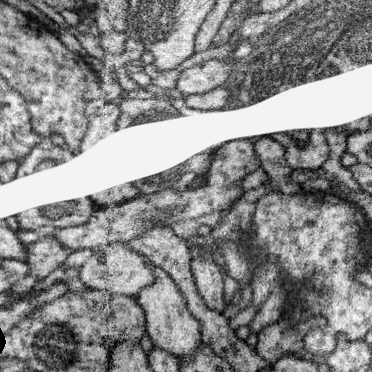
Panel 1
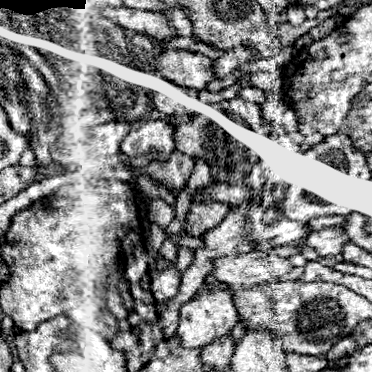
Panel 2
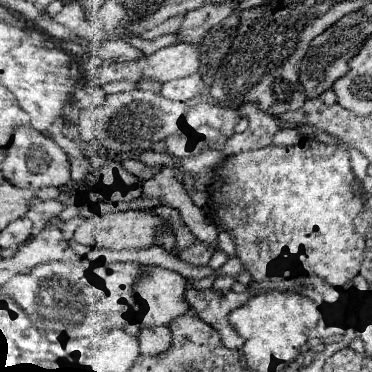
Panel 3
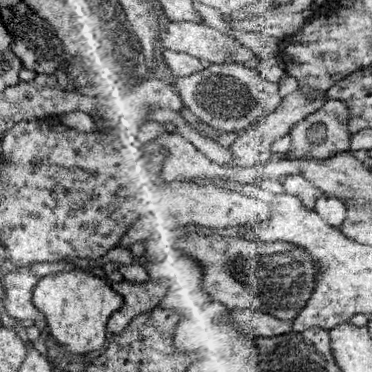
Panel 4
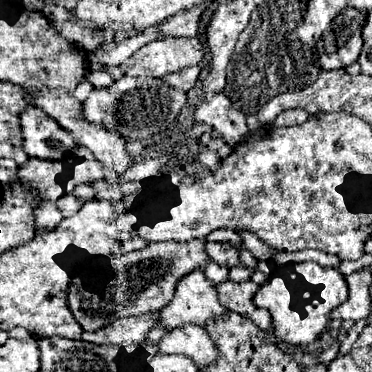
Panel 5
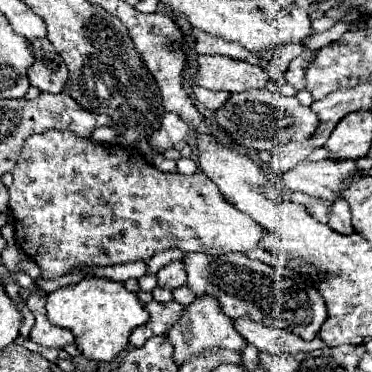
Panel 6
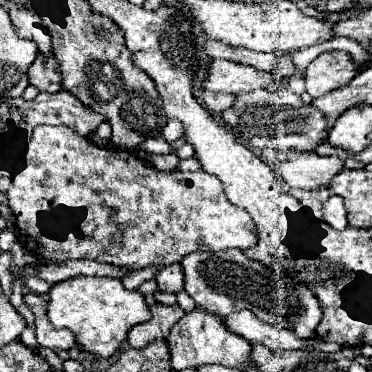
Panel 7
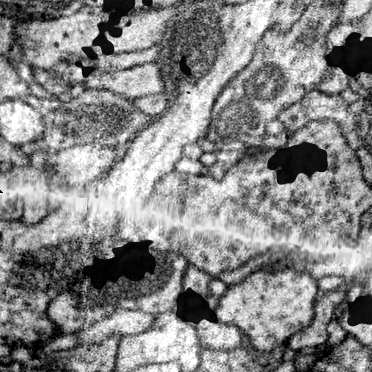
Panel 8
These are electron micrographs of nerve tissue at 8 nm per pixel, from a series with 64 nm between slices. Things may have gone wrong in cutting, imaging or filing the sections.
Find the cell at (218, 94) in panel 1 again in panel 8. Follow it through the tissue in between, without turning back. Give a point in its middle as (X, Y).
(153, 105)

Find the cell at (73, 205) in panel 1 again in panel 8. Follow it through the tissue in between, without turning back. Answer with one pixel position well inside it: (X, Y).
(19, 125)

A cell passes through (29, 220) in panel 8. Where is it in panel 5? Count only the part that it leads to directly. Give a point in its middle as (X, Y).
(47, 216)

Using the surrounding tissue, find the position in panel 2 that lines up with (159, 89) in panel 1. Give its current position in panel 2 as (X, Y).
(221, 85)

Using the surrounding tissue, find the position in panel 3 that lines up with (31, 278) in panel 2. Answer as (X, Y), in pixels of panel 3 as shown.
(333, 229)

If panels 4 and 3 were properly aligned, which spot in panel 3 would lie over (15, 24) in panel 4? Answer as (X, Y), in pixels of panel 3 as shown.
(347, 44)

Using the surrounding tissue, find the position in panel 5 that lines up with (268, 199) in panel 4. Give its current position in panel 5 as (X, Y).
(104, 211)

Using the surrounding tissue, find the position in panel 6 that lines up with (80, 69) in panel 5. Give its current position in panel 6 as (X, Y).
(307, 79)

